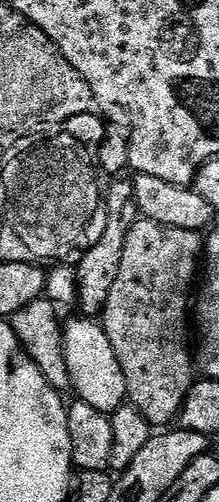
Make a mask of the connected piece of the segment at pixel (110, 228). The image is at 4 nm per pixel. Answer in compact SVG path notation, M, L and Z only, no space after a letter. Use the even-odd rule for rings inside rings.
M115 181L111 188L105 191L105 214L103 219L103 232L99 240L80 257L75 267L76 289L78 291L78 306L83 306L82 314L95 317L103 310L109 301L109 289L113 289L113 281L117 281L117 269L121 269L121 253L125 249L125 237L129 229L140 218L137 201L133 193L133 182ZM107 211L107 216L106 215Z

